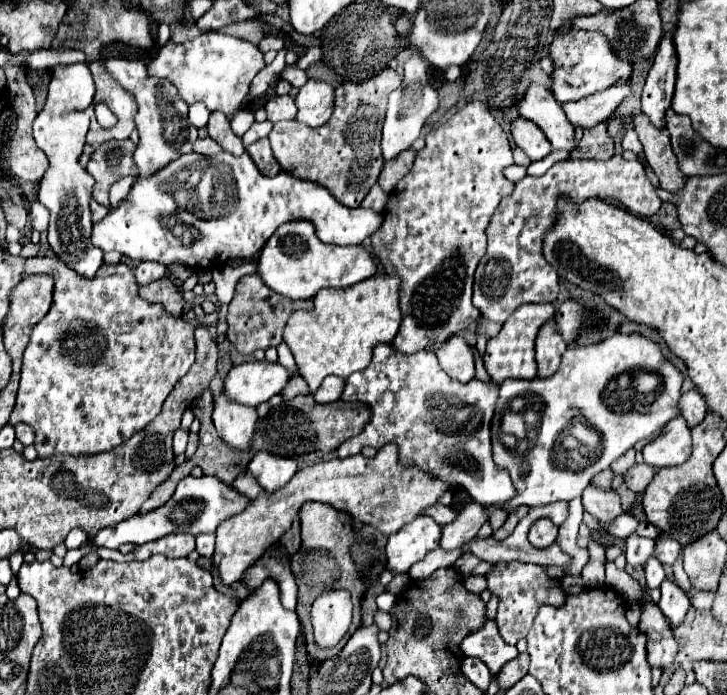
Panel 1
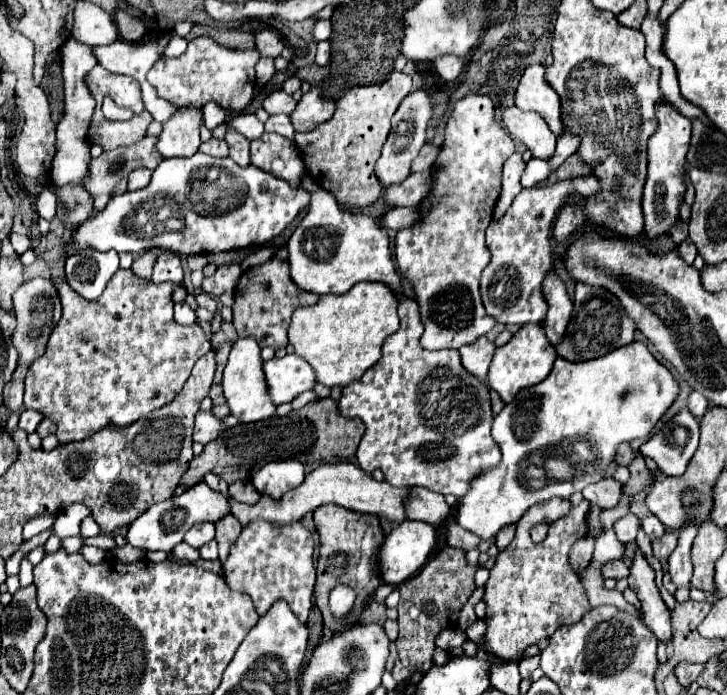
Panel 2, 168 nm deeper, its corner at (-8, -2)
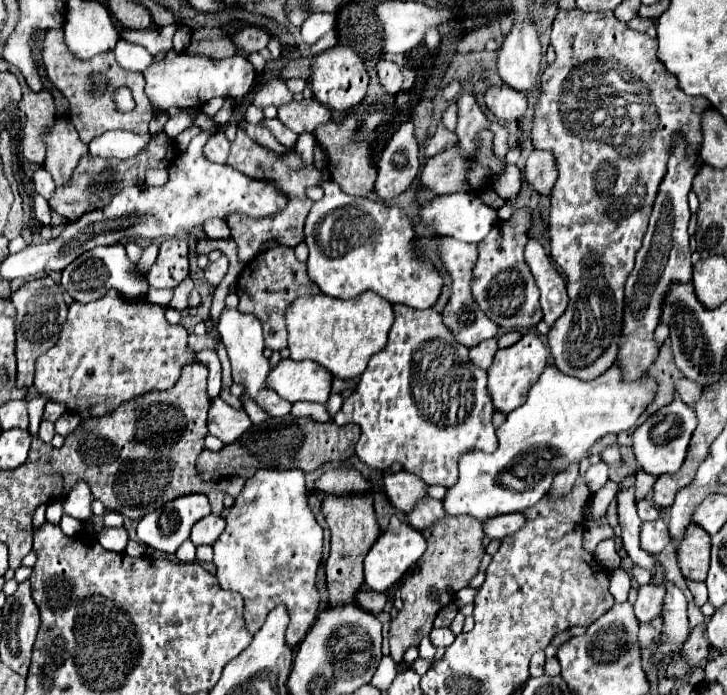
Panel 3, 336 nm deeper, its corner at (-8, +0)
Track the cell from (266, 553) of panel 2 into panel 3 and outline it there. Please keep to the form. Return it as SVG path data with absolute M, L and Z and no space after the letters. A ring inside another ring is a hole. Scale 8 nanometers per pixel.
M256 471L236 497L236 503L226 517L226 529L212 547L220 587L238 591L244 597L248 631L256 633L268 613L278 603L284 603L290 613L286 643L296 647L312 627L320 603L316 571L322 559L322 527L308 507L304 471Z

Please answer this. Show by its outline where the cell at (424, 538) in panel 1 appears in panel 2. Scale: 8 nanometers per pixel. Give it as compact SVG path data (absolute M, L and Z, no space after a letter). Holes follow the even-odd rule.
M402 521L398 527L394 527L382 541L378 551L378 575L382 575L382 581L388 585L400 585L410 575L414 575L428 559L430 551L436 545L436 529L422 521Z

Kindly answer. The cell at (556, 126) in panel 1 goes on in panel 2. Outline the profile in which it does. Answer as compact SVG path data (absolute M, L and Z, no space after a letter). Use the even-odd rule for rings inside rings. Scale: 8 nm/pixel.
M534 63L524 69L516 87L514 103L522 111L536 111L548 123L554 135L562 135L560 99L544 79L544 65Z

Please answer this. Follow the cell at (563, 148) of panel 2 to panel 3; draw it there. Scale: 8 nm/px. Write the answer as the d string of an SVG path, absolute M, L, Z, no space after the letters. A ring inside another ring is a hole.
M540 149L532 151L530 159L526 161L524 177L540 195L550 195L556 183L556 161L552 161L552 153Z

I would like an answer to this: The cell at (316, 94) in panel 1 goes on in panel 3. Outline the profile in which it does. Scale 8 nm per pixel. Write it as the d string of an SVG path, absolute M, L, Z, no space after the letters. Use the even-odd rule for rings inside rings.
M316 99L292 101L278 107L278 119L294 133L312 133L318 125L328 123L330 117L330 109L320 105Z

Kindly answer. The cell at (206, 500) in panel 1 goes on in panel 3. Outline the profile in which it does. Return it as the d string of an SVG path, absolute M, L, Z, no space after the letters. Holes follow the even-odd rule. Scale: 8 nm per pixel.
M190 493L184 497L176 497L176 499L168 501L168 505L164 505L162 509L156 509L140 519L140 523L136 527L138 541L152 549L164 551L164 553L176 553L176 549L190 537L192 525L196 521L200 521L202 517L208 517L210 513L212 513L212 509L210 509L208 497L204 497L204 493Z

